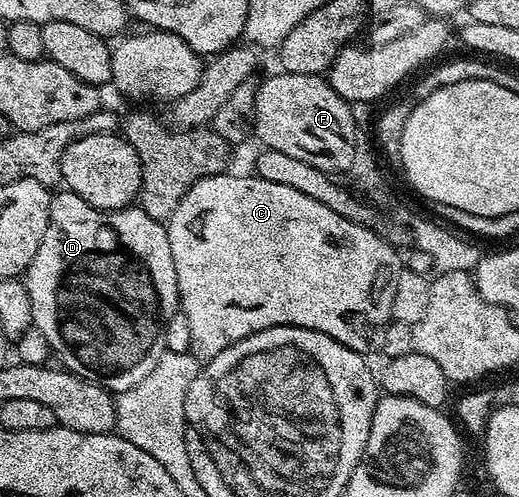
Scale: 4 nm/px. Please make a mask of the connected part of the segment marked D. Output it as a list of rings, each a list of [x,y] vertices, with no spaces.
[[[63,191],[52,196],[42,246],[38,246],[38,254],[23,277],[30,294],[32,323],[46,334],[55,359],[60,359],[67,371],[119,394],[138,386],[154,370],[166,351],[166,322],[180,306],[168,229],[138,206],[105,210],[90,206],[77,192]]]

